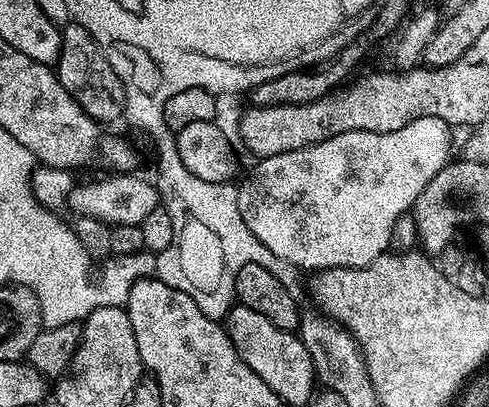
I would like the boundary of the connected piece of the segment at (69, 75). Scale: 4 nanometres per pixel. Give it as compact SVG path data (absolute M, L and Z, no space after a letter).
M72 22L66 25L61 28L61 49L55 65L63 90L67 90L67 94L79 102L79 106L92 120L105 126L112 120L120 121L124 114L124 88L119 76L86 28Z

